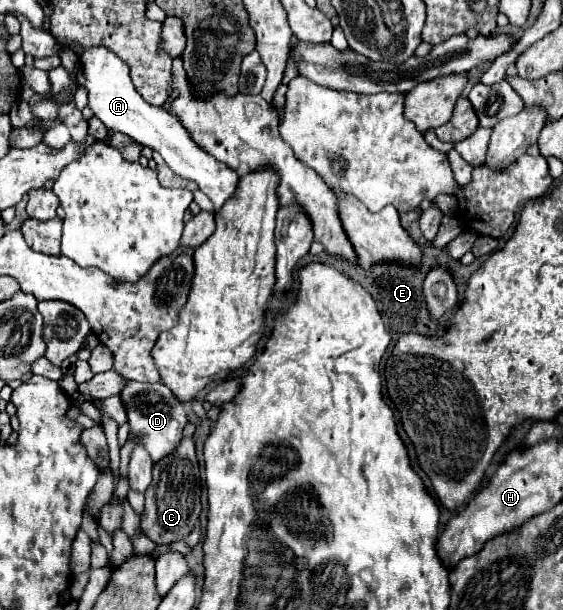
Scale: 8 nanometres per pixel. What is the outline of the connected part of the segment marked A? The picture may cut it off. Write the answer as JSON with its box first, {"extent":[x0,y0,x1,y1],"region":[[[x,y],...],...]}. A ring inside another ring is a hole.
{"extent":[77,46,239,212],"region":[[[101,46],[91,50],[81,50],[79,58],[81,58],[81,68],[77,72],[77,80],[89,90],[89,108],[95,112],[95,116],[109,130],[127,134],[131,140],[159,152],[175,174],[197,182],[201,192],[207,194],[209,200],[213,202],[215,212],[221,210],[223,202],[227,202],[227,198],[233,196],[239,176],[229,166],[223,166],[223,162],[215,160],[211,154],[199,148],[173,114],[143,102],[141,94],[133,88],[127,64],[115,58],[111,50],[103,50]]]}

